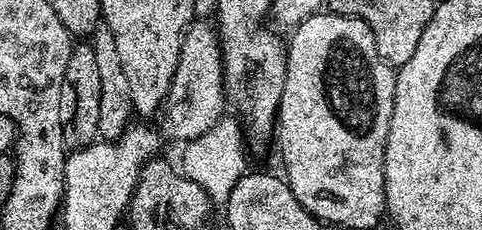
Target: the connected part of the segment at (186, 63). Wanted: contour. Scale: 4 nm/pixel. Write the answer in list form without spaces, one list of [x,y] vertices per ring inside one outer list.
[[[201,20],[190,23],[180,48],[180,60],[172,76],[170,90],[166,93],[164,115],[166,130],[174,138],[189,140],[208,132],[223,117],[224,95],[222,92],[222,47],[217,29]]]

